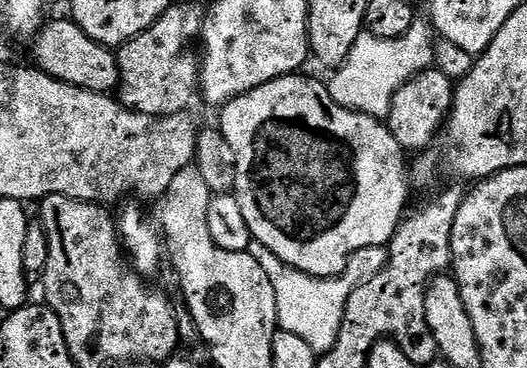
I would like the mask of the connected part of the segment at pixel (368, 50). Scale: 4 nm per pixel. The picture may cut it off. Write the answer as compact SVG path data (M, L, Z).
M420 19L415 20L409 31L395 40L378 38L369 31L362 32L358 35L352 52L328 81L331 97L348 109L384 119L390 111L396 90L412 76L434 66L440 73L444 73L444 77L455 81L468 77L474 67L475 55L459 49L457 45L452 45L452 41L443 38L439 38L434 47L434 39L436 40L433 28L427 22L422 23Z

